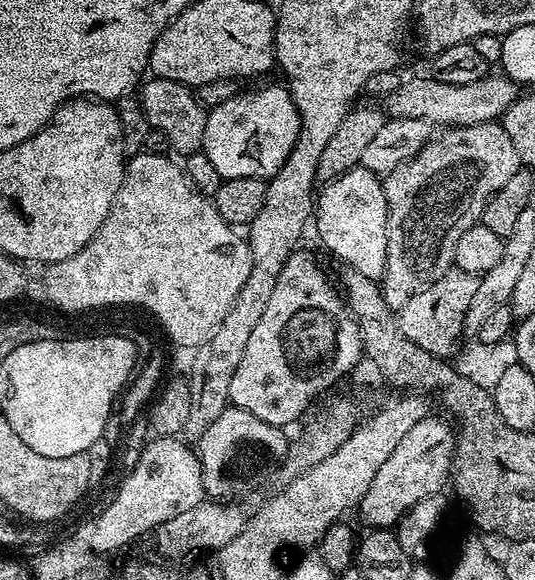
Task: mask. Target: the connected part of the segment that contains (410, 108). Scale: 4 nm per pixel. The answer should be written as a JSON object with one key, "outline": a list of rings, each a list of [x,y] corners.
{"outline":[[[422,74],[414,80],[402,79],[401,85],[384,97],[384,111],[395,120],[423,120],[426,125],[464,126],[466,124],[488,124],[496,121],[519,95],[518,85],[504,74],[487,74],[482,80],[471,82],[467,86],[439,82]]]}

